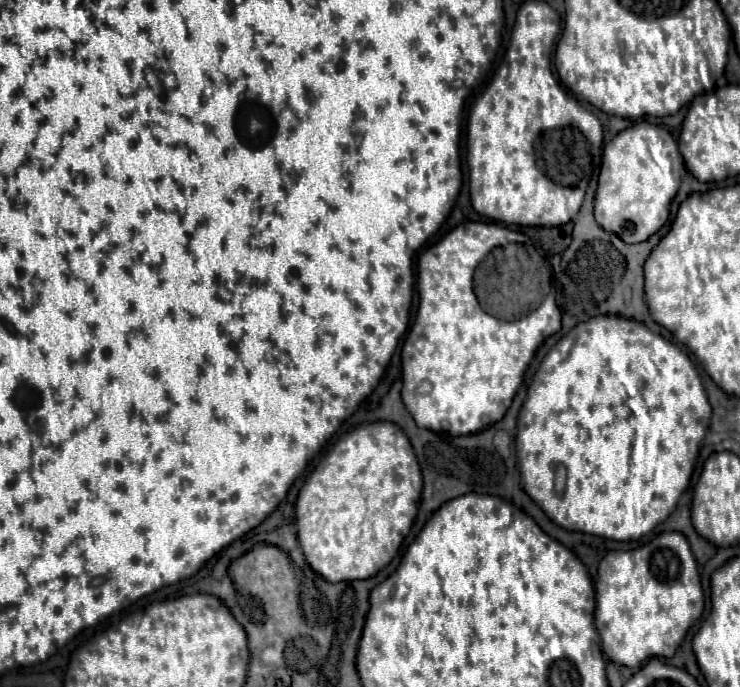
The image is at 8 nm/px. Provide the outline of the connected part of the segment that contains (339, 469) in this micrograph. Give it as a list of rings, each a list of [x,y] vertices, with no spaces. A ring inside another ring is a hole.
[[[386,421],[361,424],[343,435],[333,450],[319,462],[309,482],[299,490],[295,504],[297,540],[309,566],[327,582],[365,580],[385,568],[397,554],[405,534],[417,516],[421,500],[421,470],[409,438],[395,424]]]

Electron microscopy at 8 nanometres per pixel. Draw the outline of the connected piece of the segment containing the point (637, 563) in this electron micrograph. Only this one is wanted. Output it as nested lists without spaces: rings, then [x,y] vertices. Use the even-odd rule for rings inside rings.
[[[663,532],[637,550],[609,552],[599,564],[595,590],[595,626],[603,640],[603,652],[611,662],[627,668],[643,666],[651,658],[673,658],[693,620],[703,614],[703,590],[697,572],[697,562],[691,554],[689,542],[679,532]]]

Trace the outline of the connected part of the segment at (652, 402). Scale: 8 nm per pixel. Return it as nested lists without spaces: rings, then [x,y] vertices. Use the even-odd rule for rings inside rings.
[[[595,316],[587,322],[581,322],[575,328],[571,328],[571,332],[549,350],[549,354],[543,358],[543,362],[527,390],[527,400],[517,418],[517,438],[515,438],[523,490],[529,494],[529,498],[537,506],[541,506],[541,510],[549,516],[549,520],[553,520],[557,526],[561,526],[565,530],[587,532],[587,534],[595,534],[595,536],[603,536],[603,538],[619,540],[619,542],[639,540],[645,534],[649,534],[657,524],[665,522],[669,518],[669,514],[675,510],[679,496],[689,486],[693,466],[699,456],[701,440],[709,428],[709,420],[711,420],[711,404],[707,400],[707,394],[703,390],[703,384],[699,380],[695,366],[691,364],[689,356],[683,350],[675,348],[675,344],[667,342],[663,336],[653,334],[645,324],[641,324],[637,320],[629,320],[629,318],[621,318],[621,316]],[[557,466],[567,468],[567,486],[565,486],[565,494],[561,500],[559,500],[559,496],[555,492],[555,484],[553,484]]]

